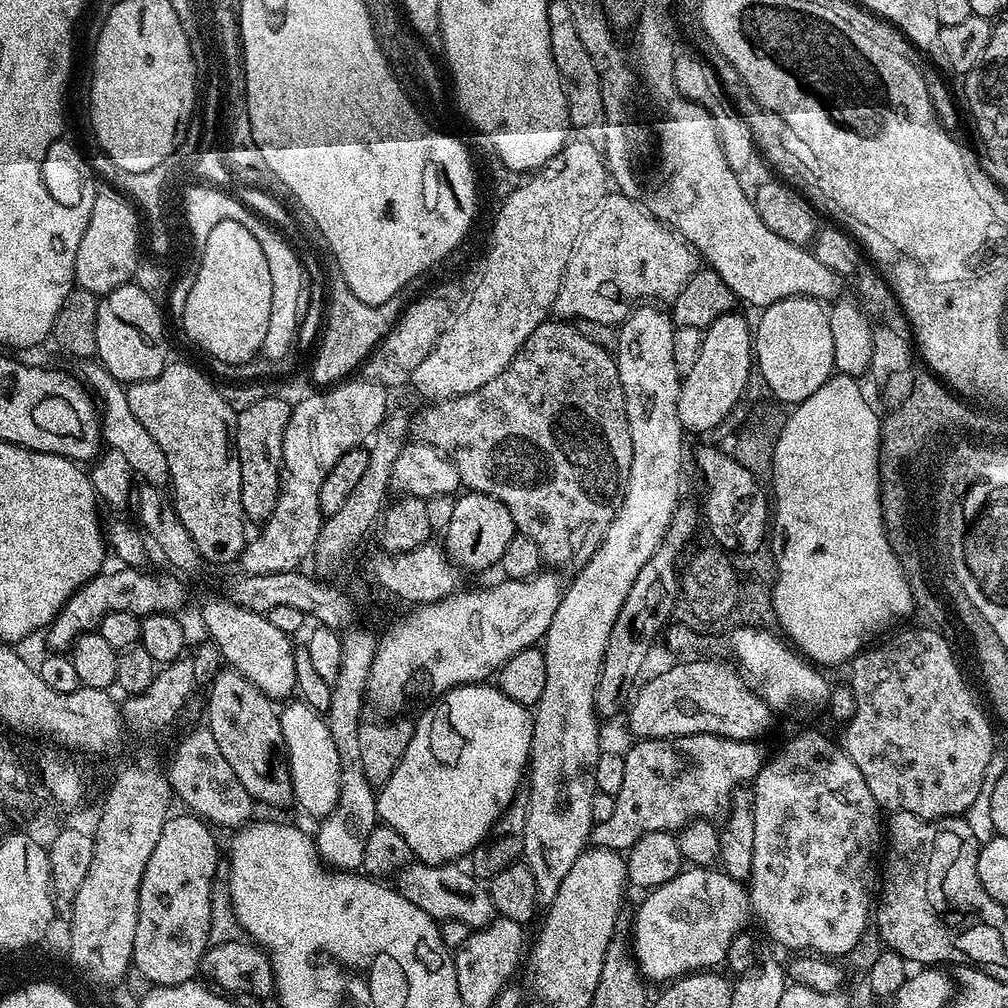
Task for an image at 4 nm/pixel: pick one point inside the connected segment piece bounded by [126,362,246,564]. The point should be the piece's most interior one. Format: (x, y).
(186, 414)

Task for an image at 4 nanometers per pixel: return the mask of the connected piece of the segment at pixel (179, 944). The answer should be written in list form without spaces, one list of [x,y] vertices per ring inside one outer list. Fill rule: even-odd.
[[[173,815],[162,826],[162,838],[158,838],[158,842],[154,846],[154,854],[150,854],[150,858],[146,862],[146,870],[142,874],[142,882],[138,890],[138,926],[134,930],[132,963],[135,971],[140,971],[149,980],[147,983],[152,986],[178,986],[187,980],[196,980],[202,968],[204,954],[210,947],[208,935],[212,932],[212,879],[216,876],[216,840],[212,837],[213,829],[199,816],[183,815]]]

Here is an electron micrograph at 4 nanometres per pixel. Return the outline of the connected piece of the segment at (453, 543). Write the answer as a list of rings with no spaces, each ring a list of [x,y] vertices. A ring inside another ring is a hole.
[[[465,491],[464,496],[455,497],[454,516],[447,529],[442,532],[442,544],[448,559],[457,569],[469,568],[480,572],[483,568],[495,569],[512,536],[517,535],[516,523],[510,518],[510,510],[494,497],[481,492]]]

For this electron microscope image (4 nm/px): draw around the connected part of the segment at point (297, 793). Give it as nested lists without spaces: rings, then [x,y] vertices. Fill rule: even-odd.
[[[288,702],[279,713],[280,733],[288,761],[288,774],[292,778],[292,794],[295,803],[301,804],[310,815],[323,818],[334,810],[340,789],[340,763],[338,750],[334,750],[334,738],[330,738],[328,721],[315,712],[309,704]]]

